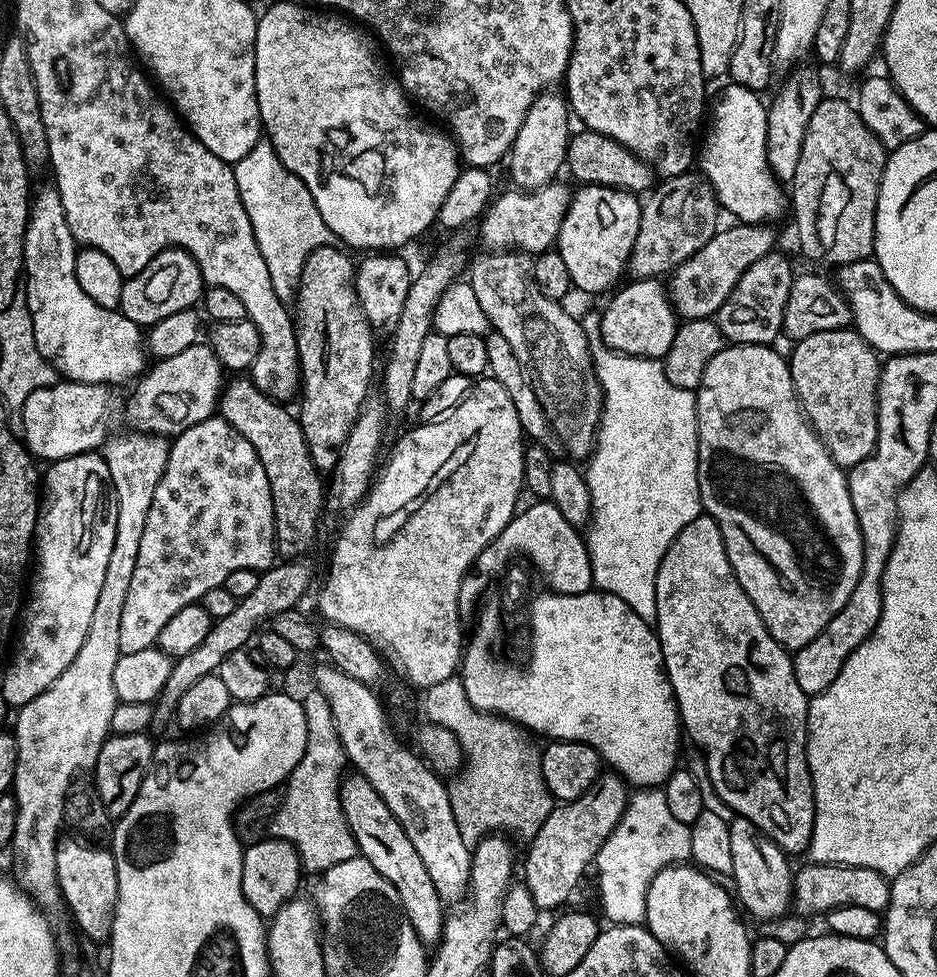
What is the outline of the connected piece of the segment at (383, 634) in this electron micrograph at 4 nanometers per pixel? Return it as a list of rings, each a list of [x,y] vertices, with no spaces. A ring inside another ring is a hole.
[[[491,378],[477,379],[475,383],[473,383],[472,389],[470,389],[470,391],[466,394],[464,401],[462,401],[462,403],[459,404],[455,410],[448,413],[447,416],[441,416],[440,419],[430,422],[429,424],[417,423],[415,427],[416,428],[410,429],[409,432],[406,433],[405,436],[393,446],[392,453],[390,453],[388,456],[388,461],[386,461],[387,456],[383,461],[382,471],[375,477],[375,479],[372,480],[367,496],[365,496],[364,500],[356,507],[355,510],[350,513],[347,519],[343,521],[343,523],[345,522],[344,529],[341,530],[340,537],[337,538],[336,545],[334,545],[332,548],[332,561],[330,561],[328,564],[328,577],[325,578],[324,585],[322,585],[320,588],[320,612],[325,616],[325,621],[327,621],[328,624],[337,624],[346,630],[354,630],[359,636],[366,637],[367,640],[376,645],[377,649],[379,649],[379,651],[386,657],[387,663],[389,665],[392,663],[393,666],[396,667],[397,670],[409,680],[407,683],[411,685],[413,689],[416,687],[420,688],[419,690],[427,690],[427,688],[430,686],[438,686],[438,682],[446,682],[447,680],[453,679],[453,677],[457,675],[466,645],[466,630],[464,632],[463,626],[460,625],[460,623],[462,623],[462,617],[460,615],[460,611],[458,610],[458,590],[462,586],[462,578],[464,575],[466,575],[466,573],[468,573],[468,569],[471,568],[474,561],[478,558],[478,554],[482,554],[482,550],[486,550],[486,546],[490,542],[494,542],[494,538],[498,538],[498,534],[502,534],[504,527],[512,521],[513,516],[515,516],[518,511],[518,505],[521,503],[521,501],[519,502],[520,492],[522,493],[522,489],[525,487],[524,451],[526,449],[526,437],[524,435],[524,431],[522,430],[522,426],[518,422],[518,414],[514,410],[514,402],[510,398],[510,394],[506,394],[506,389],[502,386],[502,382],[498,382],[497,380]]]

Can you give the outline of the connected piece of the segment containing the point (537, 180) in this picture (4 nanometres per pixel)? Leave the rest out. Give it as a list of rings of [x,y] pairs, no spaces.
[[[556,90],[541,92],[530,110],[526,110],[526,118],[522,118],[522,126],[518,126],[518,134],[506,157],[508,176],[516,183],[513,185],[517,189],[541,188],[559,177],[556,175],[562,172],[568,159],[568,120],[570,121],[570,109],[567,99],[561,93],[559,96]]]

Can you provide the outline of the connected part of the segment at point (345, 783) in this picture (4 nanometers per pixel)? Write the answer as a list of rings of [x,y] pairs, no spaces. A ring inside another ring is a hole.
[[[348,774],[340,781],[340,805],[356,839],[359,855],[364,856],[366,862],[370,862],[370,866],[374,866],[374,870],[378,870],[378,874],[382,874],[382,878],[386,878],[386,882],[394,886],[394,890],[398,890],[402,910],[406,918],[410,918],[410,926],[414,926],[420,941],[425,946],[438,945],[444,930],[446,904],[440,900],[425,863],[414,850],[413,843],[406,836],[398,818],[382,800],[382,795],[374,790],[364,776]]]

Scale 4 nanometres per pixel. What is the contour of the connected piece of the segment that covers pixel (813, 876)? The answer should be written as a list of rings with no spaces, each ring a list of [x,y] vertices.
[[[805,863],[805,868],[797,867],[792,877],[792,908],[804,916],[820,916],[842,906],[863,906],[881,914],[888,911],[890,890],[889,877],[878,870],[866,866],[846,866],[845,864]]]

